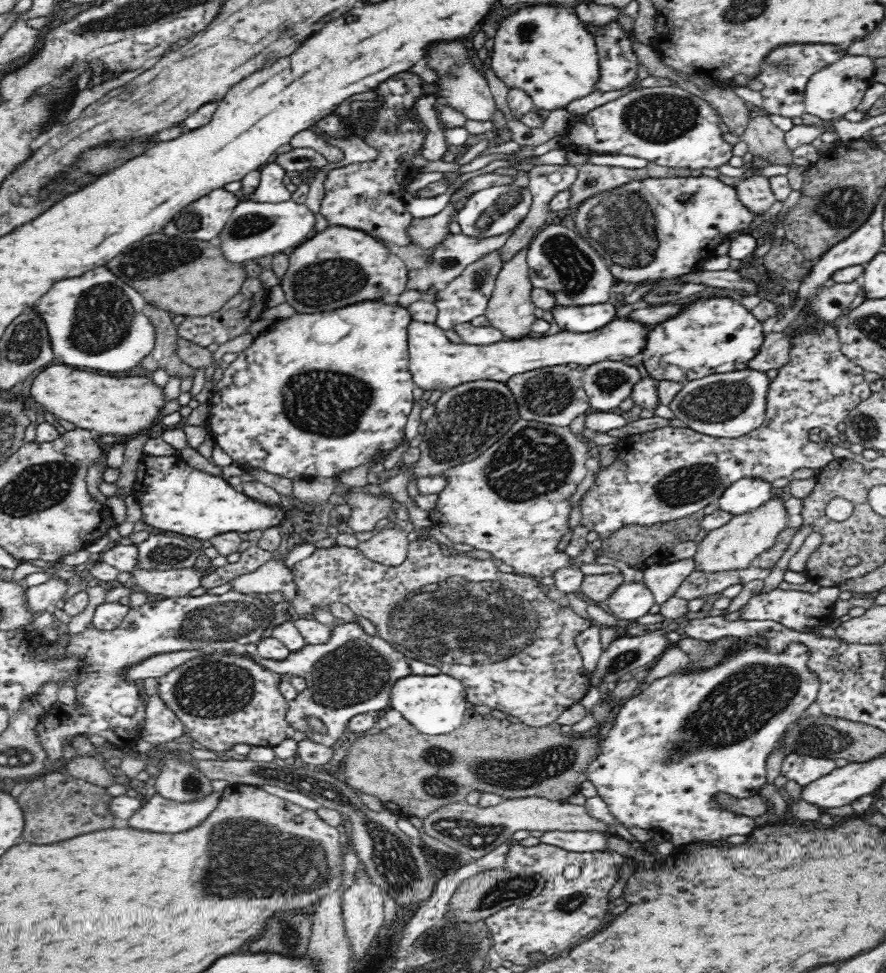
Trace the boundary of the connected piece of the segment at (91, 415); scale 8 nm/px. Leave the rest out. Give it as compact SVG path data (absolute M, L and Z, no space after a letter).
M60 365L38 372L32 379L30 395L50 414L74 422L76 428L88 429L94 434L114 434L124 440L146 430L157 433L160 428L156 428L153 421L165 405L162 389L154 385L151 378L110 378Z

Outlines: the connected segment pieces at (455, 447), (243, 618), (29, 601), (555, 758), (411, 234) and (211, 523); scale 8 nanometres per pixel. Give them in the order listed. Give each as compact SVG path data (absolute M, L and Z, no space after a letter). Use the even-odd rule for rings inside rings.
M475 380L459 384L446 392L435 402L435 412L426 424L426 432L418 445L419 459L410 465L409 481L442 475L452 466L470 462L483 451L488 450L520 422L518 403L507 383L495 380Z
M228 591L222 595L204 593L201 596L170 597L146 603L131 608L120 626L112 630L100 631L90 623L79 633L69 634L66 645L62 648L64 657L78 659L80 666L74 670L73 686L76 691L75 703L66 705L58 702L50 710L44 710L38 724L34 726L36 737L46 751L47 766L60 764L63 749L72 746L72 741L78 736L90 738L92 735L101 736L114 748L130 749L143 738L143 726L146 720L146 696L143 694L141 683L125 677L125 672L135 664L145 661L157 654L176 651L220 651L233 653L241 650L247 643L257 644L262 640L262 631L268 621L274 616L274 611L264 604L258 596ZM135 624L134 629L128 626Z
M51 577L40 585L31 587L25 586L24 603L26 609L38 616L44 611L50 611L56 602L64 596L67 589L66 583L58 577Z
M470 707L465 712L465 720L462 721L461 726L458 729L454 729L452 732L442 734L442 736L434 736L430 738L430 736L422 734L419 730L416 730L414 725L410 724L410 722L404 718L402 718L397 725L382 729L377 734L360 734L360 736L358 736L346 750L347 753L341 764L341 776L352 789L356 790L356 792L376 796L376 798L381 800L386 808L390 809L392 812L397 813L400 816L416 816L416 818L421 818L422 820L424 820L431 812L438 810L441 806L464 802L470 792L479 792L480 794L494 793L501 796L503 799L542 797L552 801L566 801L572 794L580 792L582 783L584 780L588 780L587 771L589 764L598 757L600 740L601 736L599 731L596 734L587 736L567 736L567 733L563 733L562 730L560 730L559 725L554 722L546 724L546 726L528 726L525 722L514 724L508 721L508 719L497 720L492 717L487 720L484 718L484 715L476 713L474 708Z
M448 203L447 207L428 218L413 218L406 228L410 247L420 249L434 248L442 242L442 238L449 232L448 222L455 220L457 214L456 206Z
M146 453L140 454L133 495L141 508L140 521L151 526L154 532L192 537L201 541L230 530L249 533L252 530L264 531L270 526L278 527L285 514L278 507L270 507L254 501L253 498L246 496L242 490L234 488L228 481L193 468L184 459L176 455L152 456Z

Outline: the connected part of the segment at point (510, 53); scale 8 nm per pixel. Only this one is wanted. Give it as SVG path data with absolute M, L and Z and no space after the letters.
M530 5L510 14L490 35L489 63L508 88L525 90L538 109L566 109L572 100L594 92L599 78L594 37L584 29L574 6Z

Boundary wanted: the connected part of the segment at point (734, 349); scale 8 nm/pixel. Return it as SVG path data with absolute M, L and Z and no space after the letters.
M727 297L699 298L681 306L682 312L650 328L640 368L656 381L684 384L711 374L746 369L764 343L762 324L740 301Z

